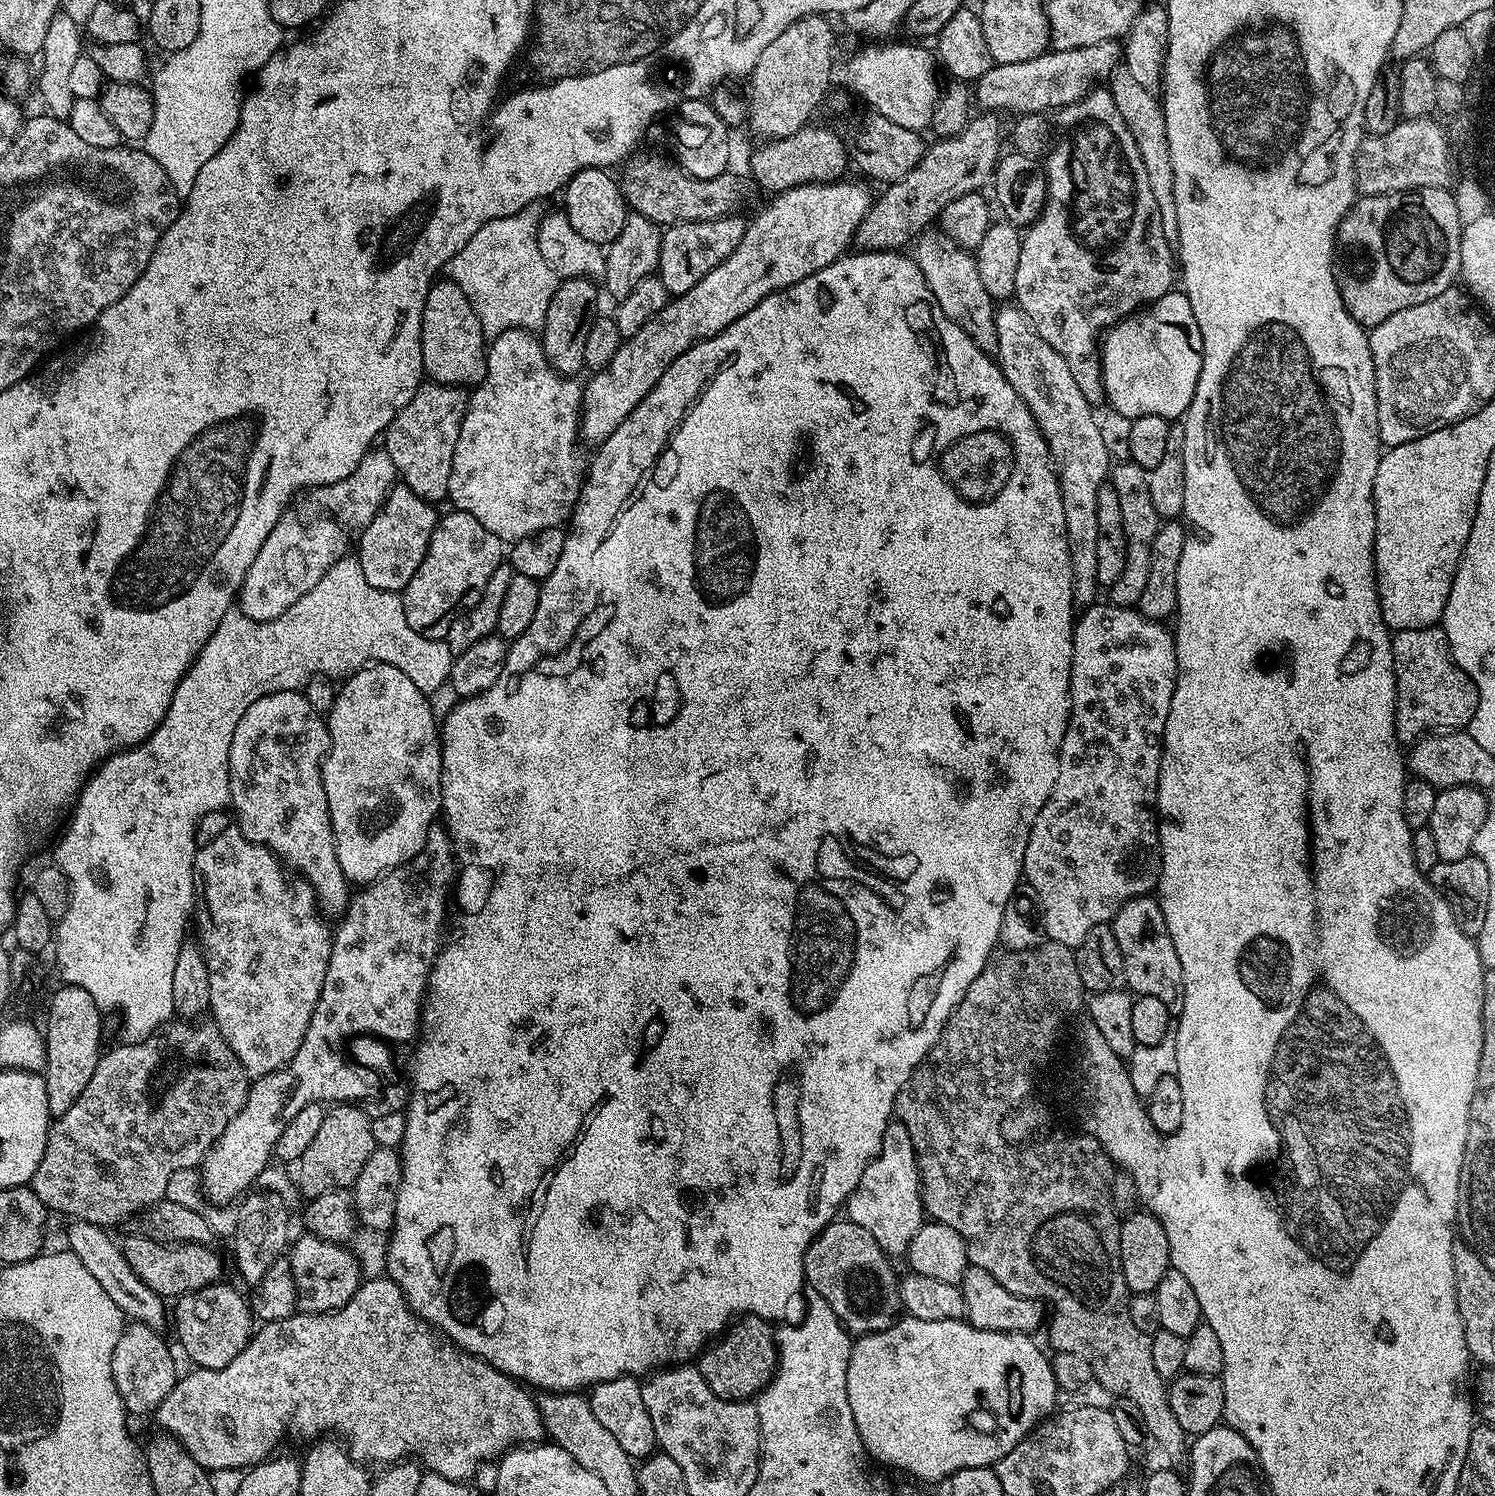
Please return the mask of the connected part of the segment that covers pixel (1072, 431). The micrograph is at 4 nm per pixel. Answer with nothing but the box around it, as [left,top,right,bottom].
[994,302,1110,606]

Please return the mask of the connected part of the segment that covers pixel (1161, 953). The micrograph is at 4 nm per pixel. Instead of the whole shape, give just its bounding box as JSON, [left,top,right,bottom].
[1110,895,1184,1014]

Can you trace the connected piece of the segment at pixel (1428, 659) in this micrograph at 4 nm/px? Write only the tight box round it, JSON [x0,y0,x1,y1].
[1392,627,1478,746]

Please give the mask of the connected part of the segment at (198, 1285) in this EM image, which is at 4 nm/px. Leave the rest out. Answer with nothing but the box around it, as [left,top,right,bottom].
[119,1234,224,1298]

